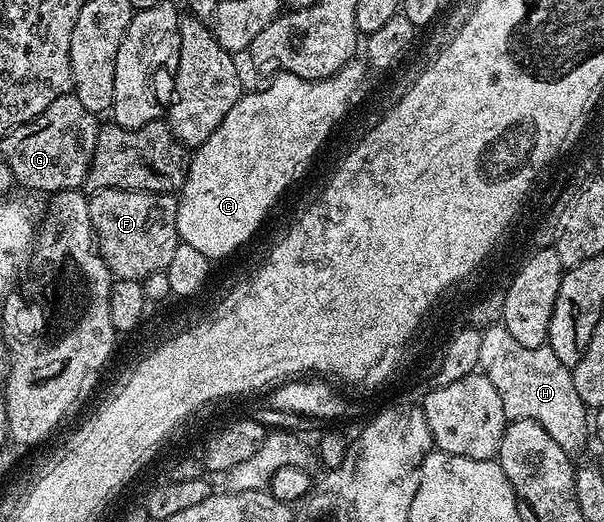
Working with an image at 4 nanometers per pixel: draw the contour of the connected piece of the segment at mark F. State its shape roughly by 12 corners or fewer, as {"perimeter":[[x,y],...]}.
{"perimeter":[[99,189],[95,249],[114,278],[164,274],[179,244],[171,193]]}

